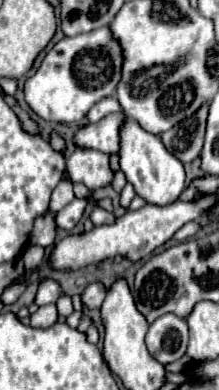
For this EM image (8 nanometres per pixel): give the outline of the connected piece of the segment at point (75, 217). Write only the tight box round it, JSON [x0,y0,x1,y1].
[56,192,94,230]

